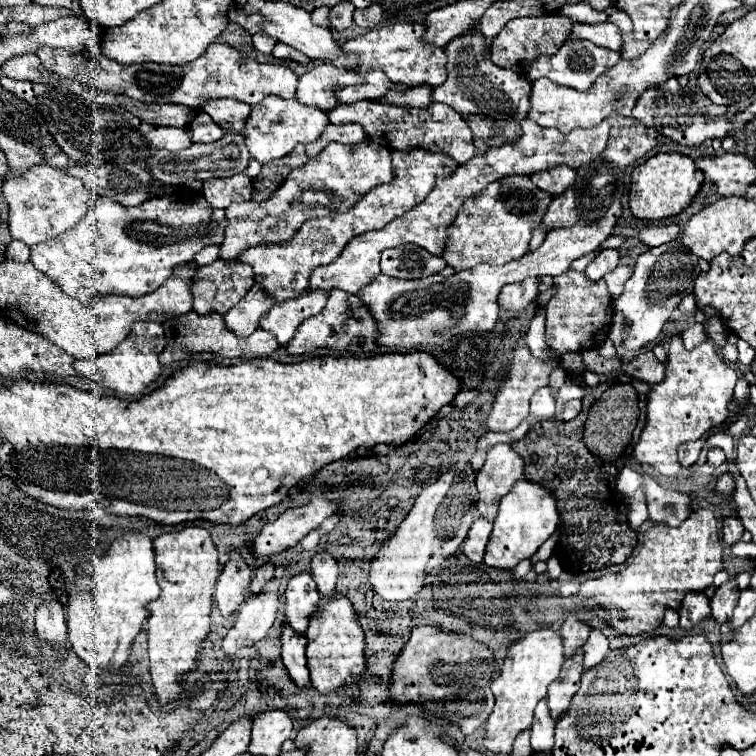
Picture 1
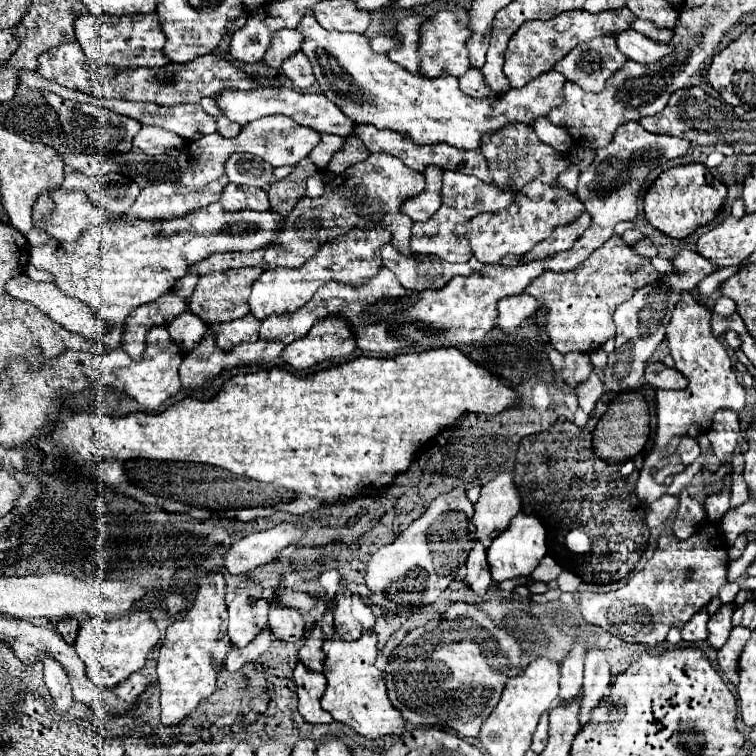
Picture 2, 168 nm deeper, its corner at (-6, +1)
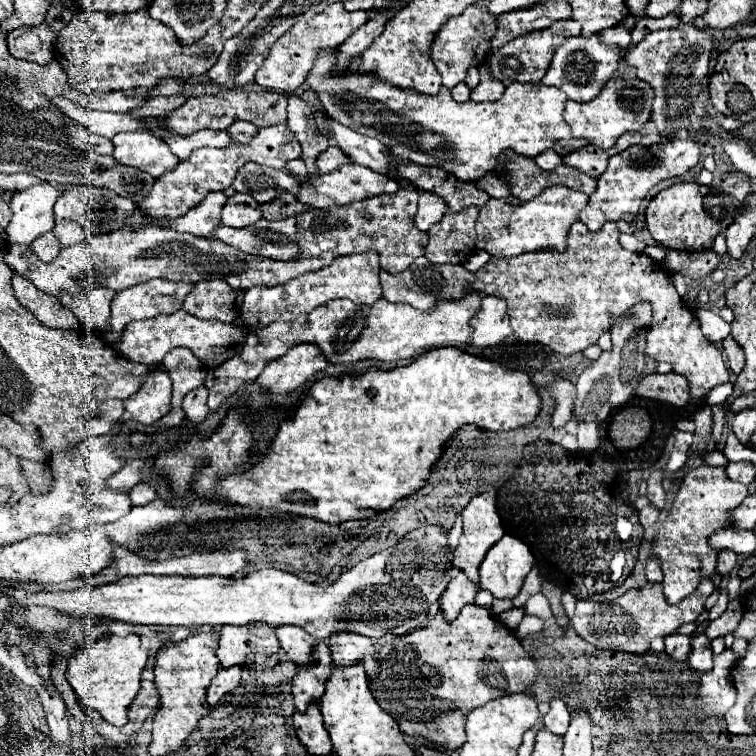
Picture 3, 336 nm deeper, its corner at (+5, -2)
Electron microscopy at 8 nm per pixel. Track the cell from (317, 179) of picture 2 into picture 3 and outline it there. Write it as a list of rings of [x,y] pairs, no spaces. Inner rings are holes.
[[[343,164],[341,168],[335,168],[329,174],[319,176],[317,180],[307,180],[305,188],[301,188],[301,196],[299,202],[315,206],[315,208],[327,208],[331,204],[351,204],[357,200],[365,200],[365,198],[373,198],[373,196],[381,196],[381,194],[395,194],[397,192],[397,182],[389,180],[387,176],[381,176],[377,172],[373,172],[371,168],[361,168],[359,164]]]

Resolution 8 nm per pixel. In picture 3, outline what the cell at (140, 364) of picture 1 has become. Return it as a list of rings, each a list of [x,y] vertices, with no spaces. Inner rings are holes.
[[[163,370],[151,372],[143,388],[127,398],[125,410],[143,426],[151,426],[171,412],[171,380]]]

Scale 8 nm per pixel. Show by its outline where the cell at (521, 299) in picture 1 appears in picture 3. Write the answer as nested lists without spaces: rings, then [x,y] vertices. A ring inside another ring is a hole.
[[[485,296],[479,312],[471,318],[473,334],[469,338],[471,346],[485,348],[503,342],[511,334],[507,304],[497,296]]]

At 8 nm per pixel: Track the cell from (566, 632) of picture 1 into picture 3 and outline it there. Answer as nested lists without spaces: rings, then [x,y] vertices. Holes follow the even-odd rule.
[[[559,698],[551,700],[549,712],[545,712],[543,722],[545,722],[545,730],[549,730],[549,732],[553,732],[557,736],[565,736],[567,726],[569,726],[569,710],[567,710],[567,706]]]

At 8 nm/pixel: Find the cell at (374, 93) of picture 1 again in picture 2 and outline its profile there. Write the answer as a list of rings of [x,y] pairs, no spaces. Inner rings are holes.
[[[312,11],[300,19],[296,31],[304,35],[302,51],[314,67],[322,93],[338,105],[346,117],[356,123],[372,123],[378,129],[396,129],[420,145],[448,143],[462,149],[474,149],[480,147],[482,133],[492,133],[506,123],[532,125],[536,117],[546,117],[548,111],[562,101],[562,85],[566,79],[558,71],[542,73],[528,81],[528,85],[506,91],[492,103],[460,93],[458,79],[452,75],[424,79],[422,75],[408,73],[386,55],[374,53],[366,35],[322,29]]]

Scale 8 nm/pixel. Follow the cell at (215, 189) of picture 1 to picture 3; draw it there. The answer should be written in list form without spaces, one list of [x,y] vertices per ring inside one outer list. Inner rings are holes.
[[[235,194],[223,208],[223,224],[231,228],[249,228],[261,220],[261,206],[245,194]]]

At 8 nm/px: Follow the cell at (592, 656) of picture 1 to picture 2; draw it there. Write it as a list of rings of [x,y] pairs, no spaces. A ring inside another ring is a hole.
[[[592,647],[586,655],[584,669],[584,691],[580,701],[580,725],[588,723],[590,711],[598,705],[598,701],[610,693],[610,665],[606,661],[606,653],[598,647]]]

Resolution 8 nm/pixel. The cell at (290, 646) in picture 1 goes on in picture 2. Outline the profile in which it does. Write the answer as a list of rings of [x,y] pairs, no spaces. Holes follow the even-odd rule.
[[[296,663],[294,667],[294,681],[296,681],[296,693],[298,693],[298,711],[308,723],[330,723],[332,717],[324,713],[320,707],[320,697],[324,693],[324,673],[308,669],[304,663]]]

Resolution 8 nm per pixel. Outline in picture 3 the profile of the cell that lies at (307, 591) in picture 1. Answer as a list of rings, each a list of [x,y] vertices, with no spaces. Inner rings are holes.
[[[319,642],[317,648],[317,664],[309,668],[297,668],[297,674],[291,682],[293,698],[295,698],[295,710],[307,712],[309,704],[321,704],[321,696],[325,692],[325,684],[331,676],[331,652],[325,642]]]

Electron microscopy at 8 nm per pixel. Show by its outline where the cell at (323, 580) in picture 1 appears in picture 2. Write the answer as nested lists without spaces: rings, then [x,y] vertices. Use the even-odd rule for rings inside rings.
[[[342,579],[340,589],[332,599],[334,601],[334,609],[332,609],[334,611],[334,631],[340,637],[356,639],[356,637],[360,637],[364,627],[360,625],[360,621],[354,619],[354,615],[352,615],[352,597],[344,595],[344,589],[346,589],[346,581]]]

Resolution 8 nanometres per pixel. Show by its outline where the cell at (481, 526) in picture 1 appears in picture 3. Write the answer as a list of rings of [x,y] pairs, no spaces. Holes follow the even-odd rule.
[[[459,572],[447,586],[447,590],[443,592],[443,596],[439,598],[439,608],[445,614],[447,622],[453,622],[461,608],[465,604],[471,604],[475,600],[475,594],[479,592],[479,586],[473,584],[463,572]]]

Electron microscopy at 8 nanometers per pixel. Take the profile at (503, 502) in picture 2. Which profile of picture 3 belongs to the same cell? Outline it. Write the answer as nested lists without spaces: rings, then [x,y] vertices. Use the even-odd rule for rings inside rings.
[[[479,494],[479,496],[471,498],[471,502],[467,504],[467,508],[463,510],[461,516],[463,516],[463,534],[461,534],[461,542],[459,542],[457,550],[453,552],[453,566],[463,570],[469,576],[469,580],[473,580],[479,586],[479,564],[483,562],[489,548],[495,542],[499,542],[505,534],[501,518],[497,514],[495,494]]]

